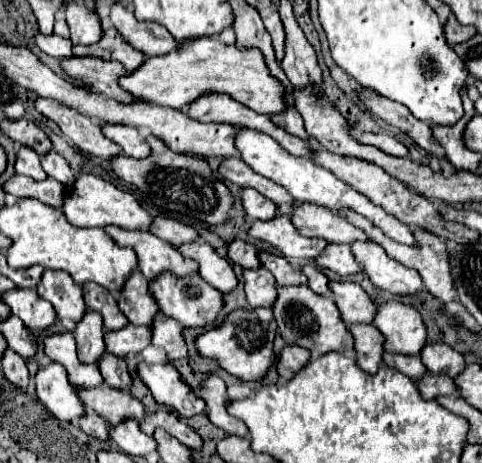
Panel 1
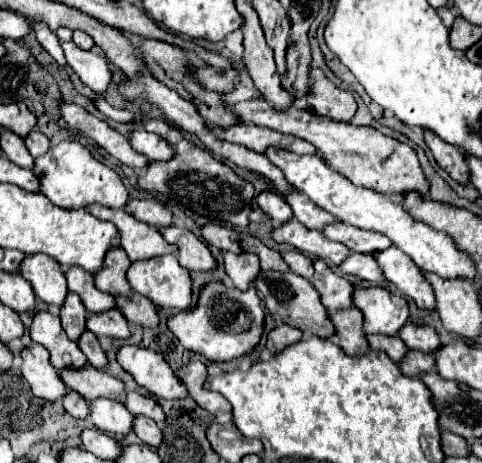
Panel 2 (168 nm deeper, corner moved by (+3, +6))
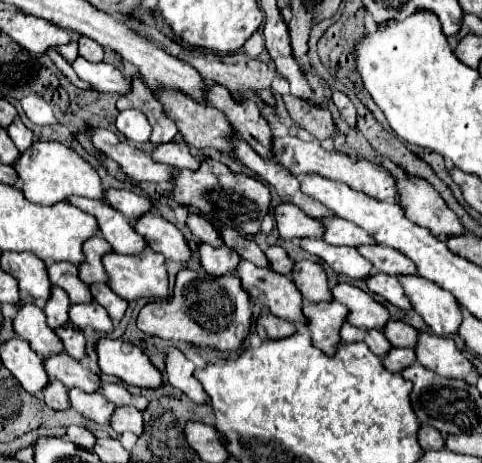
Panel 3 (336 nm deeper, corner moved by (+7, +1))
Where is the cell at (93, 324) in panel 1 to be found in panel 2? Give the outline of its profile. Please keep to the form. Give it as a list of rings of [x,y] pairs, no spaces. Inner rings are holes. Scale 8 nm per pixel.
[[[68,292],[66,296],[66,302],[62,306],[62,312],[60,312],[60,318],[62,318],[62,328],[64,332],[68,334],[68,338],[72,342],[78,342],[80,336],[88,330],[86,328],[86,318],[88,318],[88,310],[84,308],[80,296]]]

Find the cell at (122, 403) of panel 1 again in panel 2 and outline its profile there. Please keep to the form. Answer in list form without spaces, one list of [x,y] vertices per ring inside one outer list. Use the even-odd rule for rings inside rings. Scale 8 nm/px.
[[[84,366],[84,368],[66,368],[62,370],[60,376],[68,388],[76,390],[88,402],[98,398],[124,402],[124,396],[126,396],[124,384],[118,378],[110,376],[108,372],[100,372],[92,366]]]

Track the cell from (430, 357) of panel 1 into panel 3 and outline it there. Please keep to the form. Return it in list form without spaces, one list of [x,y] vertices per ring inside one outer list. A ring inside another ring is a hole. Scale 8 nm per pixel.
[[[390,319],[382,331],[386,335],[386,339],[390,341],[392,347],[408,347],[414,349],[416,341],[418,341],[418,331],[402,321],[394,321]]]

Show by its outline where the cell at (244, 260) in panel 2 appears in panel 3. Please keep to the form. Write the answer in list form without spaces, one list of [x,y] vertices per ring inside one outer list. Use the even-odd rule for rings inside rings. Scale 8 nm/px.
[[[202,243],[200,245],[200,265],[212,273],[212,275],[226,275],[226,273],[234,273],[238,263],[240,263],[240,255],[228,247],[228,245],[220,245],[220,247],[212,247]]]

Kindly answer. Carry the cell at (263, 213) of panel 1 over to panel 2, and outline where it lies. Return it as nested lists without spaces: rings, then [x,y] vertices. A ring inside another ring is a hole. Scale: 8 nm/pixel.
[[[270,190],[260,192],[256,196],[256,204],[272,222],[288,222],[292,218],[290,206],[284,200],[280,200],[280,196],[276,196]]]

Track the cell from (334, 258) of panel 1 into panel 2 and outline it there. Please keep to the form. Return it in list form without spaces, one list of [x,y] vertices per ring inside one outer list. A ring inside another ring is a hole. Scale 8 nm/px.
[[[368,254],[348,256],[348,260],[344,260],[344,264],[340,264],[340,270],[344,274],[354,274],[354,276],[358,276],[362,280],[368,280],[368,282],[382,282],[384,280],[376,260]]]

